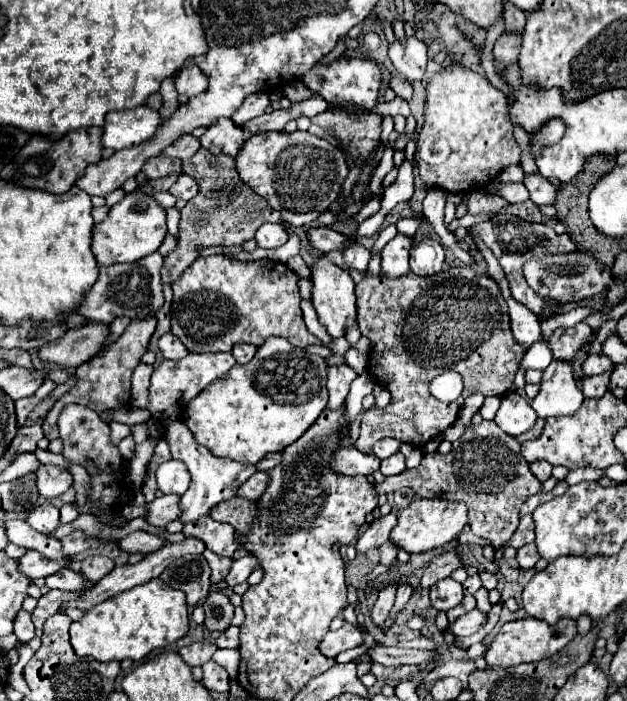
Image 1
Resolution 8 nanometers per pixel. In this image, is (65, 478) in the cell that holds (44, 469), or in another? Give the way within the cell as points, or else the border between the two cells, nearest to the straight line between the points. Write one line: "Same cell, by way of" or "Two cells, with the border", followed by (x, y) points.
Same cell, by way of (45, 485)

